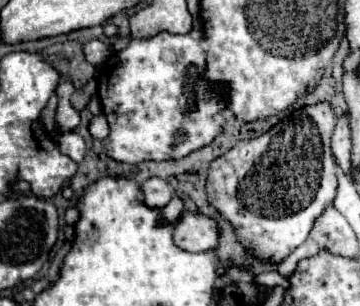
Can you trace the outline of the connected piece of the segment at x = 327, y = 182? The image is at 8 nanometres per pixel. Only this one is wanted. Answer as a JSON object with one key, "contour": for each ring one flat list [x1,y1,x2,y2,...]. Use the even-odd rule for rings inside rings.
{"contour":[[329,103,303,107,261,137,237,143,211,163,207,199,235,229,239,243,259,261,281,263,309,235,315,219,337,195,337,163,329,141,337,117]]}

